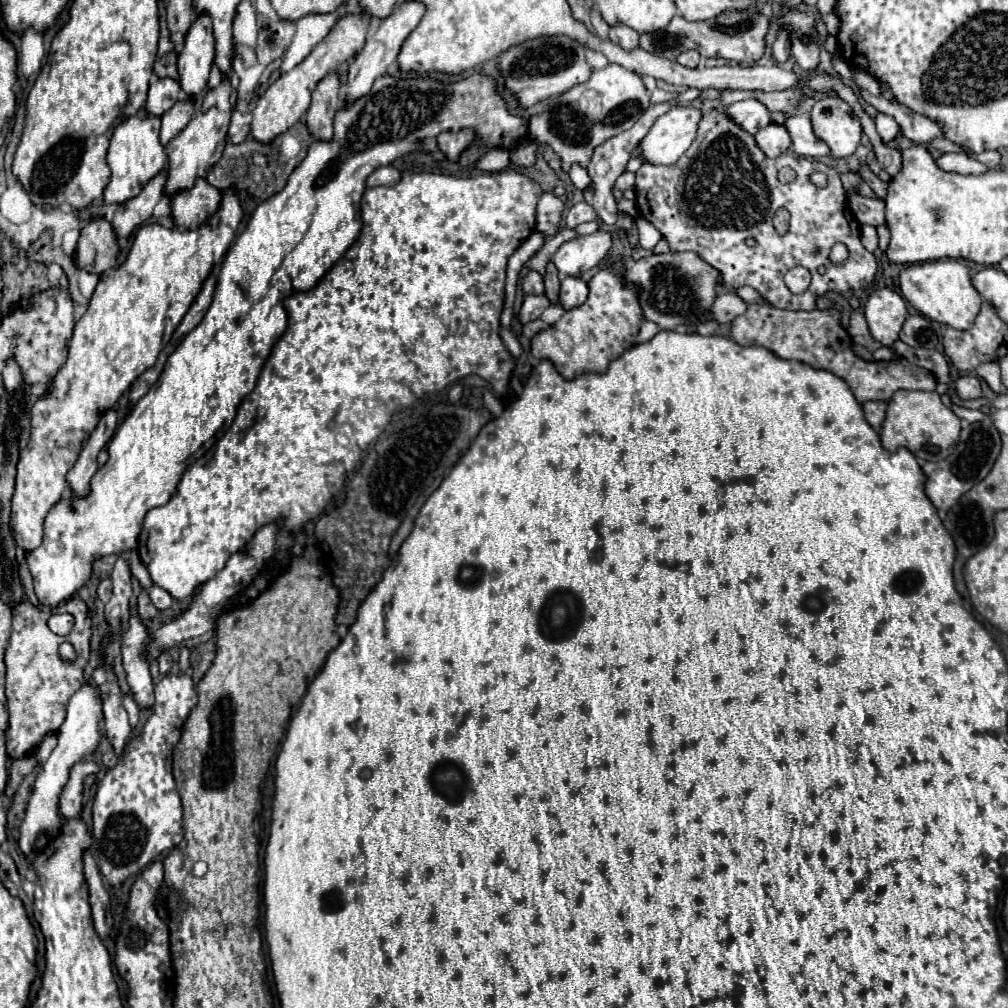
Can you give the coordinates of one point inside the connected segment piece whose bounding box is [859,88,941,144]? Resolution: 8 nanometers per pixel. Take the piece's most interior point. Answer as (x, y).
(914, 126)

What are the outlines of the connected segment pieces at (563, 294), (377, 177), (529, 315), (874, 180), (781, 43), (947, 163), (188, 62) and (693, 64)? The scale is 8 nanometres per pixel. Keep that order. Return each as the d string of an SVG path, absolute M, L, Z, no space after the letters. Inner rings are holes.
M565 276L561 280L561 290L559 290L559 304L565 310L577 308L587 300L587 282L583 278L573 278L573 276Z
M383 166L383 168L377 168L369 178L367 178L367 188L373 188L373 186L393 186L401 180L401 172L393 166Z
M545 294L543 296L525 296L525 300L521 304L521 310L517 314L517 320L521 324L537 320L543 314L545 308L549 308L549 300L547 300Z
M861 166L861 168L859 168L859 174L861 174L861 178L869 184L869 188L875 192L875 196L881 198L881 200L885 200L885 196L887 196L887 188L889 188L889 182L883 182L881 178L877 178L867 166Z
M781 28L779 34L777 34L777 40L773 44L773 60L777 64L783 64L783 62L787 62L789 52L791 52L791 48L789 48L789 36L787 36L787 30Z
M945 152L939 156L939 160L935 160L937 166L945 172L957 172L957 174L983 174L987 170L985 164L965 156L965 154L951 154Z
M199 16L187 36L185 46L179 54L179 86L189 100L197 102L201 92L207 88L209 72L215 56L215 40L209 16Z
M683 52L677 58L677 62L681 66L687 66L687 68L697 68L697 66L701 66L701 56L697 56L697 52Z

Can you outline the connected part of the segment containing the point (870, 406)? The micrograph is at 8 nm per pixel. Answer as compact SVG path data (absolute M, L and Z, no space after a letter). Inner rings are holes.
M865 402L865 404L863 404L865 420L869 422L869 426L871 426L875 432L881 430L881 424L883 424L883 418L885 418L885 408L887 408L885 402Z

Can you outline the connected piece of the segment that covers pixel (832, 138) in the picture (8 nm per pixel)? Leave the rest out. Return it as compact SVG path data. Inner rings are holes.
M825 96L815 102L811 126L815 136L829 146L831 158L847 158L859 146L861 124L857 124L857 116L839 96Z

